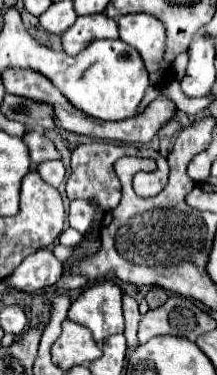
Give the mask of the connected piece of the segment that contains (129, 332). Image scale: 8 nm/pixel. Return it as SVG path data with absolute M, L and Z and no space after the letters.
M129 295L123 297L123 317L125 317L125 339L127 339L127 347L135 349L139 345L137 341L137 327L139 327L139 319L141 313L137 309L137 301Z

